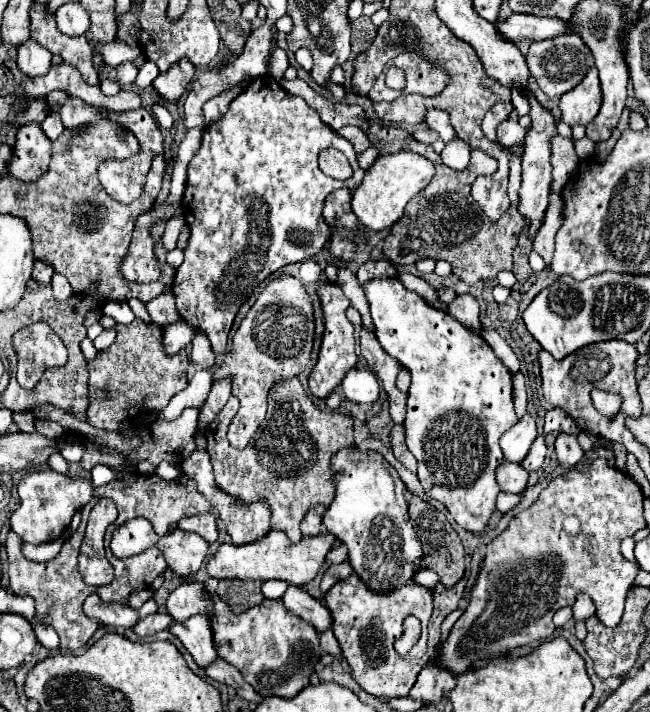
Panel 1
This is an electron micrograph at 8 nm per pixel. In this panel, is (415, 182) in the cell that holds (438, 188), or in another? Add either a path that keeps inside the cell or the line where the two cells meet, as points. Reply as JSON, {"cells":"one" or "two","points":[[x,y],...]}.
{"cells":"two","points":[[404,208],[412,201],[414,196],[417,196],[422,190],[426,189],[426,186],[435,176],[434,164],[425,157]]}

